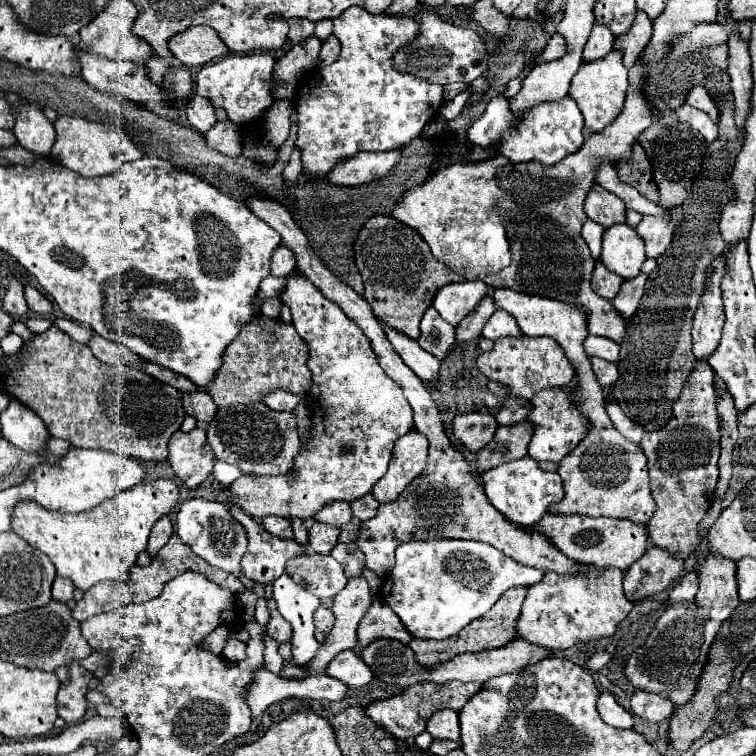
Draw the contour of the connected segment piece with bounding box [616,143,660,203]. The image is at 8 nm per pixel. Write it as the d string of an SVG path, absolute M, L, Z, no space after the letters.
M636 143L632 147L632 159L620 161L616 165L616 171L618 171L618 177L624 183L636 187L652 203L658 203L660 193L658 193L658 187L656 187L656 181L654 181L654 171L652 171L652 165L646 157L646 151L640 143Z

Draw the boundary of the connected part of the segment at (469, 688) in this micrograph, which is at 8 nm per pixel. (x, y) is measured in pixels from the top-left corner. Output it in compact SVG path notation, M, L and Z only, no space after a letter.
M418 683L412 685L410 689L404 691L404 695L400 697L392 697L392 699L384 699L384 701L376 701L370 707L366 707L366 715L382 729L386 729L386 733L390 733L394 739L408 739L408 737L416 737L426 729L426 721L440 709L454 709L460 711L466 701L478 693L480 685L478 683L446 683L446 685L434 685L434 683Z

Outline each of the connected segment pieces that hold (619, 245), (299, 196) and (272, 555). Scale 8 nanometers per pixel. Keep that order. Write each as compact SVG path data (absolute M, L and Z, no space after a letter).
M614 225L604 231L600 263L622 279L632 279L640 273L644 263L642 239L630 225Z
M416 137L414 141L410 141L410 145L406 145L402 149L402 159L396 165L396 169L378 181L358 185L358 187L340 187L340 185L332 185L328 181L320 181L320 183L306 181L306 183L296 185L294 193L296 193L296 209L298 211L294 215L296 215L300 229L306 233L310 247L320 257L320 261L342 283L350 285L356 293L364 295L362 277L360 277L354 257L352 257L354 255L352 245L354 245L354 239L358 237L362 225L370 217L390 215L394 211L396 203L402 199L402 195L408 189L426 181L438 151L440 151L440 147L436 143L424 143L420 137Z
M230 507L230 511L244 525L250 541L246 557L242 557L242 571L248 579L270 585L284 573L288 559L306 553L306 549L294 539L286 541L266 533L260 523L256 523L252 517L246 517L240 509Z

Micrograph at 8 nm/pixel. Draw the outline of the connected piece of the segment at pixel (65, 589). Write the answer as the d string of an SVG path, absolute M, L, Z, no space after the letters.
M56 577L54 585L52 585L52 599L60 601L60 603L68 603L72 599L72 591L74 591L74 585L70 579Z

